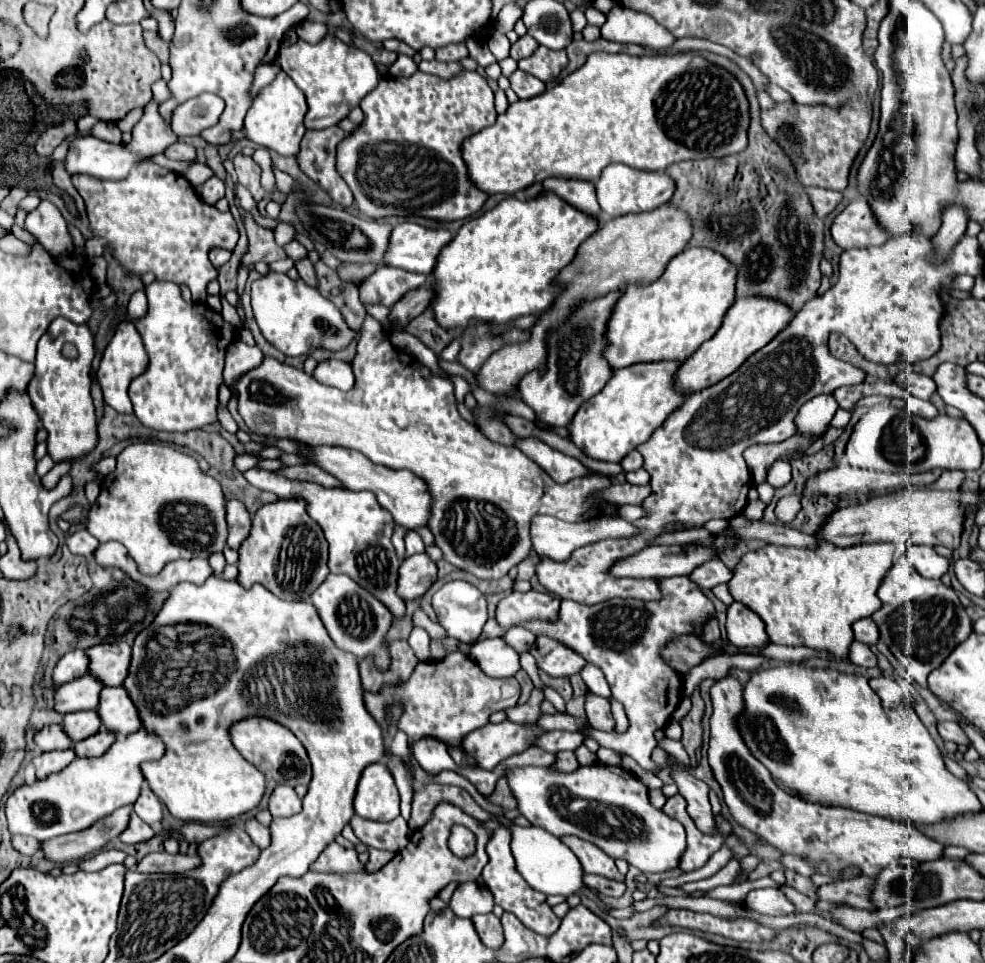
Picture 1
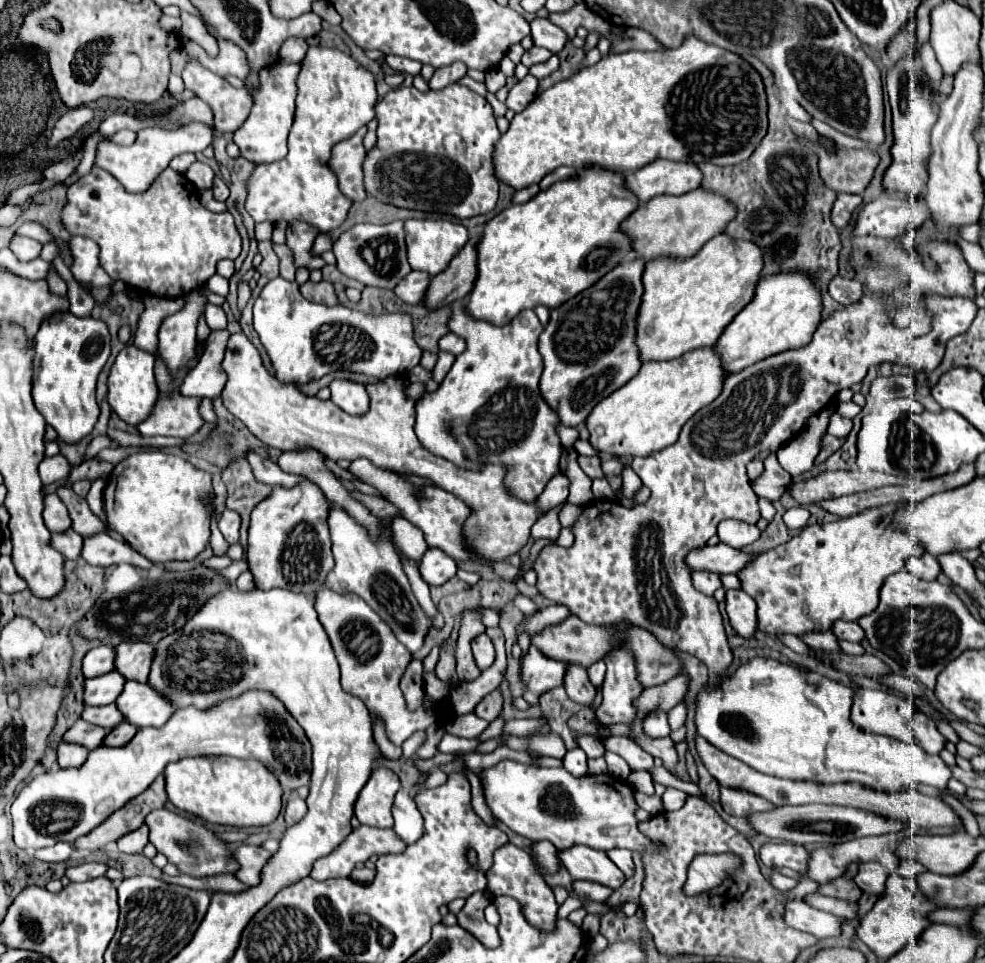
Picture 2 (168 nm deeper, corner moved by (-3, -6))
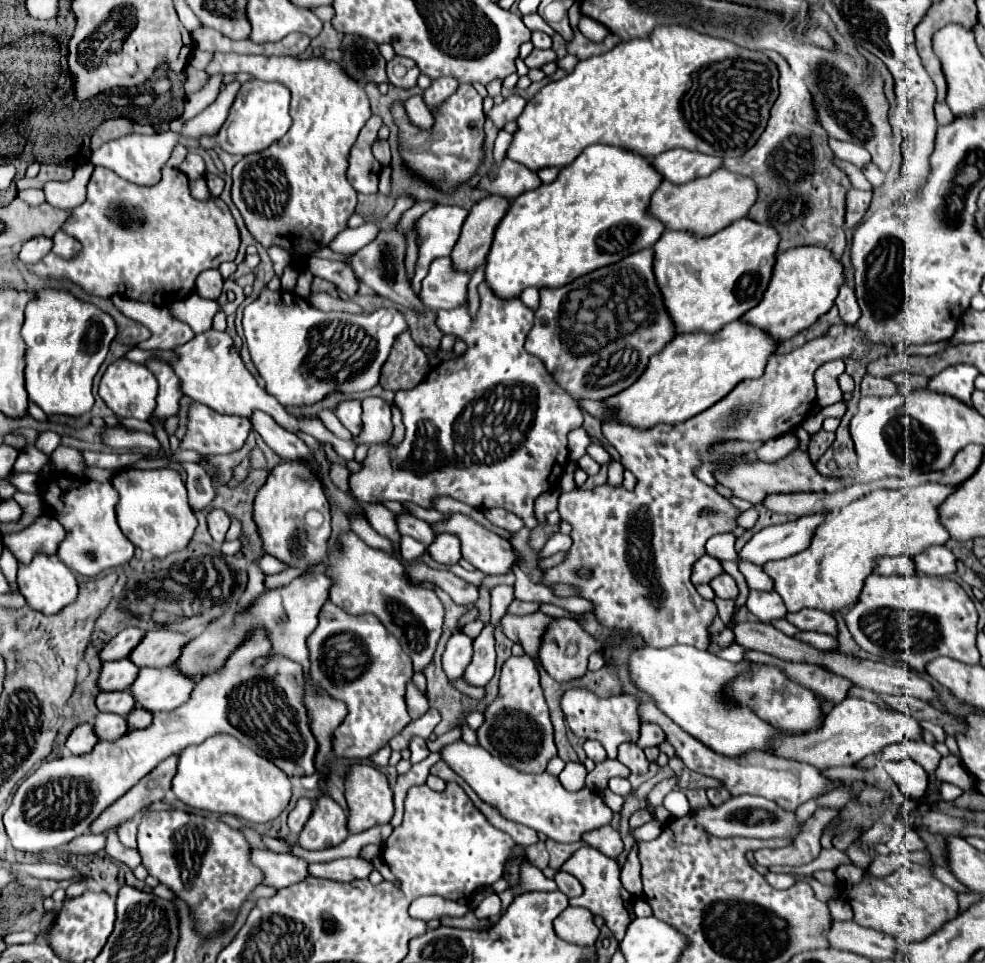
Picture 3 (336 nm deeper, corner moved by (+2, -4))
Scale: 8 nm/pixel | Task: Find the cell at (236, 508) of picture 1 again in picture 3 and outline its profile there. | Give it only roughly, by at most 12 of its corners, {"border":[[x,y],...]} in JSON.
{"border":[[221,509],[207,515],[209,533],[215,543],[223,543],[229,517]]}

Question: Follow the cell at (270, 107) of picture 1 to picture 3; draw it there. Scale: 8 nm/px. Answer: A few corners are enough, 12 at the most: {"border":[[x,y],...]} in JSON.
{"border":[[258,79],[241,85],[217,137],[202,137],[249,155],[291,127],[289,89]]}

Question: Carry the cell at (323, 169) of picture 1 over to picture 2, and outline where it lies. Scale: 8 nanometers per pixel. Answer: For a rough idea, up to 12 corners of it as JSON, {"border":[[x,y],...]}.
{"border":[[366,127],[334,147],[330,167],[340,191],[366,199],[362,145]]}

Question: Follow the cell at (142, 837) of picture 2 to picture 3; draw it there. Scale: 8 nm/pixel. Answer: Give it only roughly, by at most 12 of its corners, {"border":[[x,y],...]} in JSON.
{"border":[[135,819],[117,827],[117,837],[125,847],[137,847]]}

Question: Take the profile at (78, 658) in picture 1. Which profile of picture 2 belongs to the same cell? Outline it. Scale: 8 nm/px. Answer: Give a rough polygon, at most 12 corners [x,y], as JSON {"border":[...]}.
{"border":[[96,647],[84,657],[84,677],[114,669],[116,649]]}

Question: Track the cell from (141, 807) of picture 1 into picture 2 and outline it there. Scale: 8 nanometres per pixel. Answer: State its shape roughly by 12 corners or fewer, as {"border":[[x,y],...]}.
{"border":[[170,809],[146,817],[150,843],[182,875],[238,871],[228,845]]}

